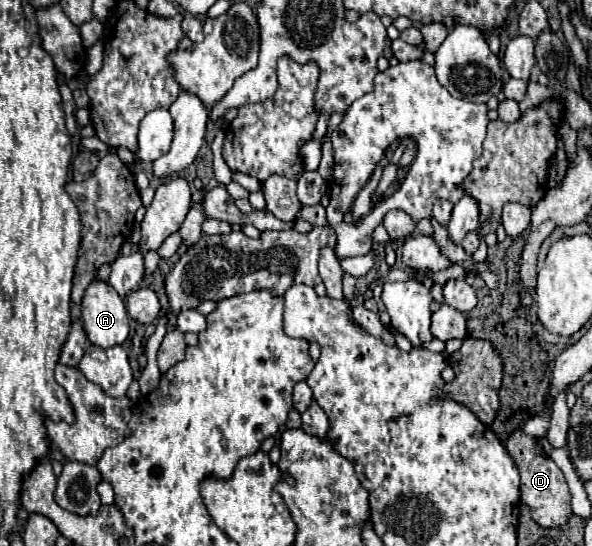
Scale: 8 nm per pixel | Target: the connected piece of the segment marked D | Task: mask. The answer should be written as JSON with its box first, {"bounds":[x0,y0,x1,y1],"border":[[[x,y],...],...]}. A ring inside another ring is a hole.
{"bounds":[506,429,572,529],"border":[[[518,429],[508,437],[506,451],[512,457],[512,461],[516,463],[518,471],[520,471],[520,499],[522,499],[522,503],[526,503],[532,509],[532,519],[540,527],[548,527],[548,529],[564,525],[566,517],[572,513],[568,485],[566,485],[566,479],[564,479],[562,471],[544,453],[538,439],[530,437],[522,429]]]}

